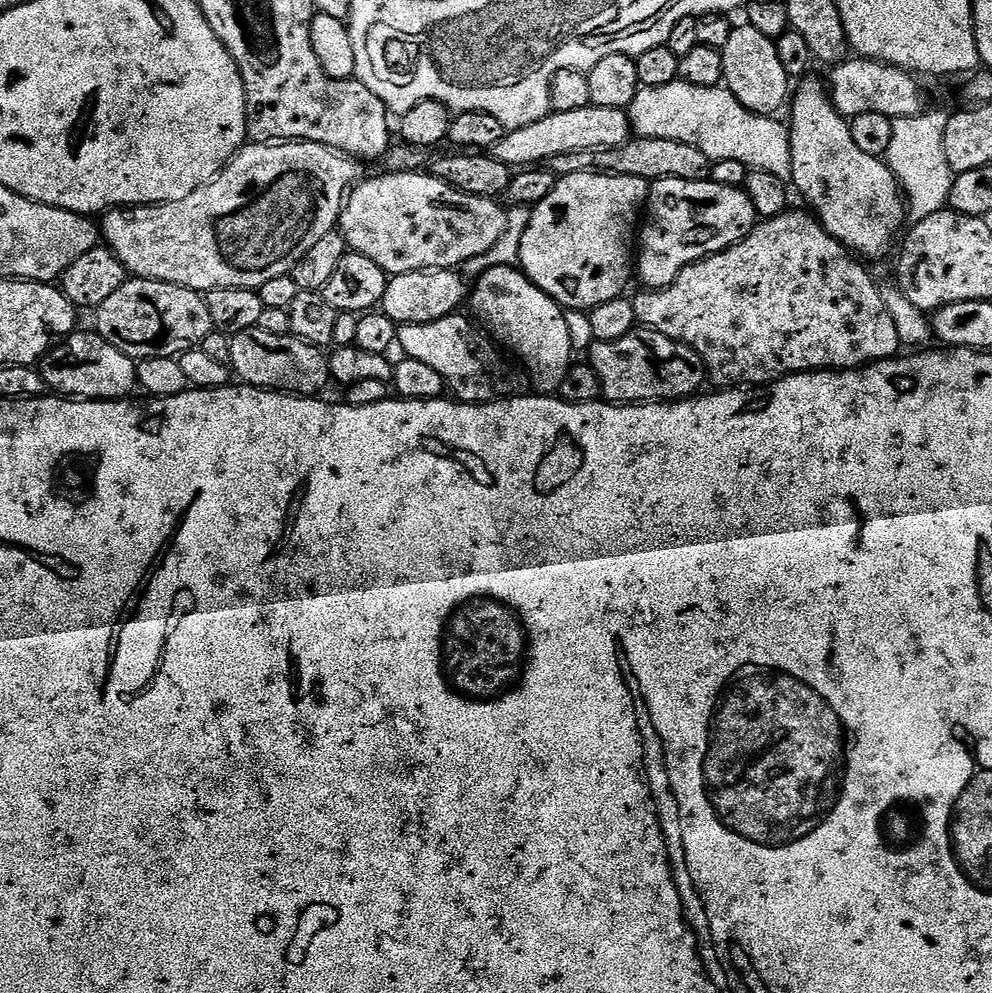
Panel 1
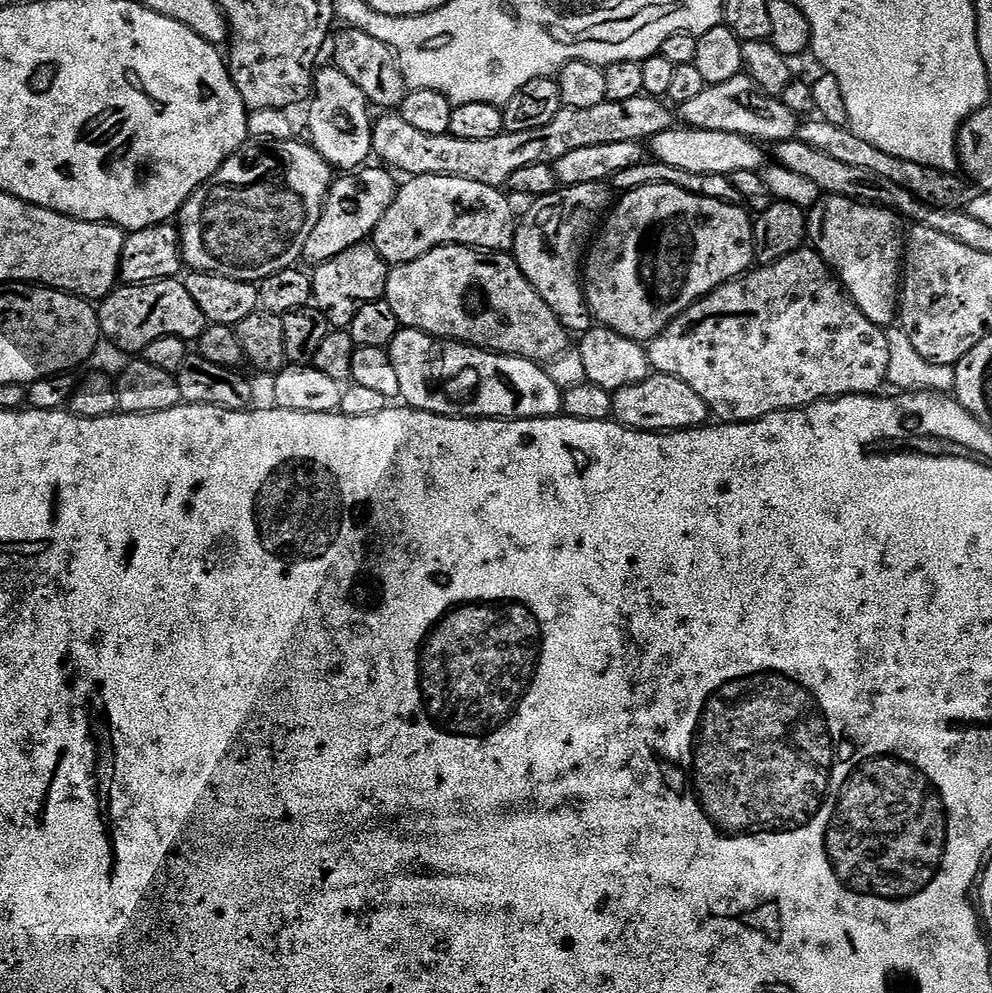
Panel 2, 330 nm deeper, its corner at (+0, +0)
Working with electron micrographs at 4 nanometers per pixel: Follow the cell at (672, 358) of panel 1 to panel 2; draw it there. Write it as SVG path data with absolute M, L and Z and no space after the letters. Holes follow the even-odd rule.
M650 374L642 382L612 393L612 416L616 423L625 428L634 428L637 432L679 432L685 428L703 428L710 420L706 402L702 402L702 398L698 398L698 394L694 394L694 390L686 386L686 382L659 374Z

